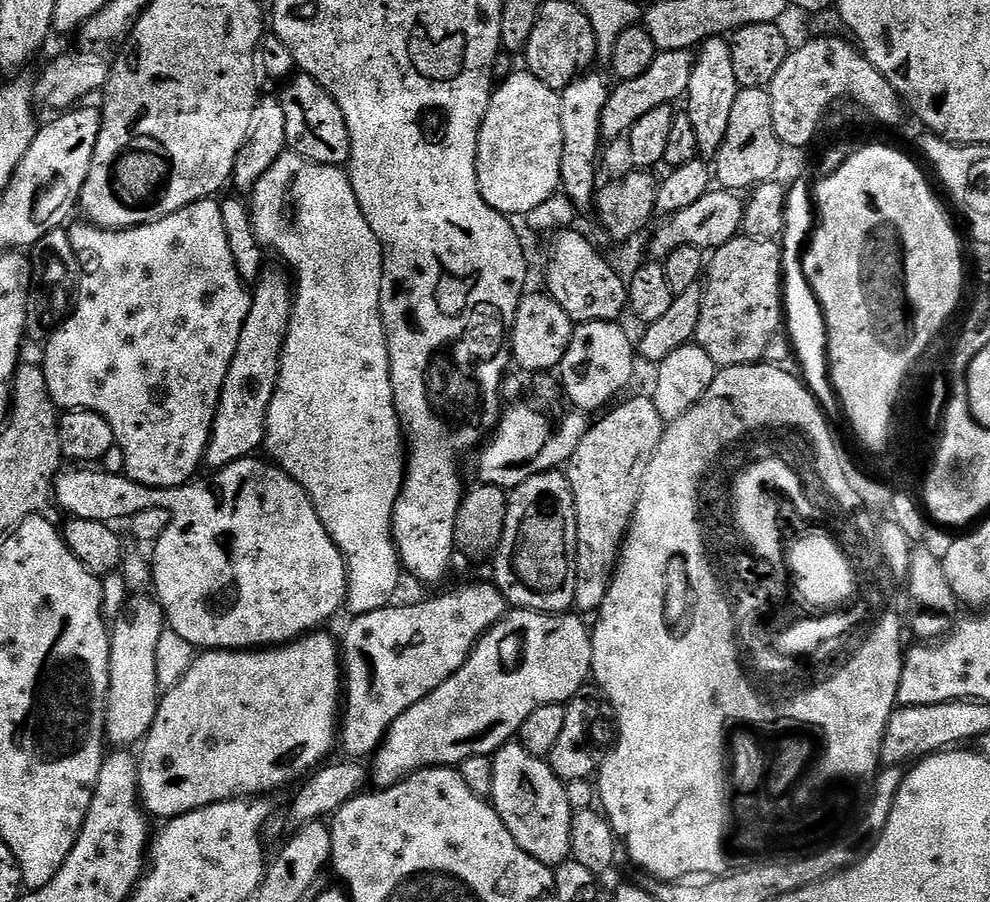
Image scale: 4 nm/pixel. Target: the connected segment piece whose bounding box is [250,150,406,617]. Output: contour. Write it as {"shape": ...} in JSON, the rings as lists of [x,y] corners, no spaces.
{"shape":[[[285,150],[262,174],[255,188],[250,193],[250,211],[252,225],[256,237],[269,253],[277,252],[288,263],[291,283],[294,285],[292,298],[292,317],[288,327],[288,337],[284,340],[284,349],[280,355],[280,373],[274,390],[274,398],[270,402],[270,410],[266,418],[263,447],[268,448],[271,463],[281,468],[291,480],[301,485],[304,492],[312,500],[314,510],[326,526],[326,534],[338,546],[348,563],[348,598],[347,611],[352,611],[353,617],[365,616],[374,610],[382,610],[393,603],[392,595],[400,584],[402,565],[400,556],[396,552],[396,544],[392,540],[392,515],[394,506],[400,497],[400,490],[404,485],[404,469],[406,467],[406,441],[402,435],[400,419],[396,413],[394,402],[394,386],[390,378],[390,358],[388,357],[388,339],[380,313],[380,291],[382,290],[382,274],[384,273],[384,251],[374,234],[370,230],[370,222],[362,214],[362,206],[358,206],[358,198],[354,194],[354,186],[350,182],[347,171],[335,164],[315,164],[304,160],[291,150]]]}

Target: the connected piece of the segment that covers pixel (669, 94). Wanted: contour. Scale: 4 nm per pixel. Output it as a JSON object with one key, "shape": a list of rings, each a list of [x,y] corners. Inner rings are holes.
{"shape":[[[689,50],[657,52],[646,74],[642,74],[639,78],[619,81],[609,91],[606,110],[602,110],[601,137],[605,141],[616,140],[619,136],[620,139],[627,137],[634,122],[638,122],[638,118],[643,118],[645,114],[650,114],[650,110],[658,110],[658,106],[663,104],[675,105],[675,100],[683,101],[687,97],[690,74],[694,74],[695,65],[695,55]]]}

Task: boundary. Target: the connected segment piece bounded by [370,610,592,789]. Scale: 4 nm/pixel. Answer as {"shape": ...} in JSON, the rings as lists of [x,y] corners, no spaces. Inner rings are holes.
{"shape":[[[527,610],[509,611],[503,620],[499,620],[479,640],[475,648],[473,648],[470,658],[452,677],[446,682],[442,682],[442,686],[438,686],[438,690],[426,694],[426,698],[422,698],[422,702],[410,706],[410,710],[406,710],[406,714],[402,714],[402,718],[398,718],[394,722],[394,726],[390,726],[390,730],[384,735],[384,743],[376,749],[374,755],[371,757],[371,783],[377,789],[393,788],[395,784],[411,776],[413,772],[419,772],[422,768],[451,768],[460,765],[462,762],[466,762],[466,758],[492,756],[499,752],[505,744],[509,743],[519,733],[522,722],[526,722],[526,718],[530,718],[530,714],[534,714],[534,710],[538,710],[538,706],[546,706],[547,704],[567,705],[572,697],[581,695],[583,688],[580,687],[587,680],[590,680],[592,676],[592,634],[589,625],[584,625],[579,619],[583,620],[576,614],[545,614],[543,612],[530,612]]]}

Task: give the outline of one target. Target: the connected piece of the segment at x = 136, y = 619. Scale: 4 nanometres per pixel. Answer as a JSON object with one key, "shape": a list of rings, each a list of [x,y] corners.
{"shape":[[[148,594],[129,595],[121,616],[111,625],[110,690],[106,714],[109,745],[139,745],[152,728],[162,695],[158,682],[158,638],[162,638],[165,630],[160,602]]]}

